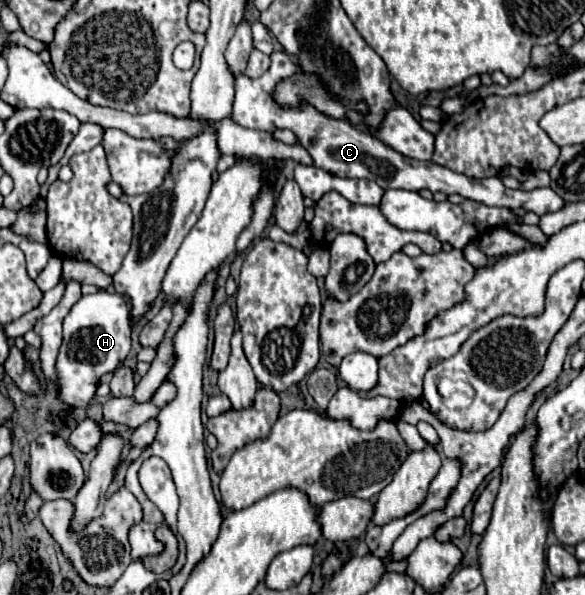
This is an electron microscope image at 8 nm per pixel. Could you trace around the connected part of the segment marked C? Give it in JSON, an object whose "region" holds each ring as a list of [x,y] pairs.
{"region":[[[274,51],[270,59],[272,59],[270,69],[262,77],[254,79],[252,83],[236,83],[236,99],[234,99],[234,109],[232,109],[230,119],[234,119],[234,123],[242,127],[250,127],[258,131],[270,131],[270,133],[274,129],[294,131],[294,135],[298,135],[298,143],[310,153],[316,167],[338,177],[370,179],[370,181],[376,181],[382,189],[406,189],[406,191],[430,189],[432,193],[442,191],[446,195],[458,193],[466,199],[480,201],[484,205],[496,205],[496,207],[506,207],[506,209],[526,209],[526,211],[534,211],[536,215],[544,215],[544,213],[558,211],[564,207],[564,201],[550,187],[542,187],[534,191],[522,191],[522,189],[514,191],[514,189],[504,187],[500,177],[488,177],[488,179],[466,177],[462,173],[454,173],[446,167],[440,167],[432,161],[416,161],[416,159],[404,157],[402,153],[384,145],[378,137],[370,135],[368,131],[350,125],[348,121],[330,119],[330,115],[322,115],[320,111],[314,111],[310,103],[300,103],[298,107],[282,107],[272,97],[274,87],[282,79],[290,79],[292,75],[296,75],[298,67],[292,63],[292,59],[284,51]]]}

